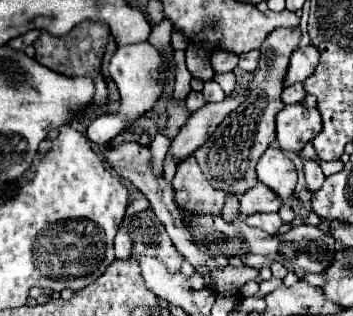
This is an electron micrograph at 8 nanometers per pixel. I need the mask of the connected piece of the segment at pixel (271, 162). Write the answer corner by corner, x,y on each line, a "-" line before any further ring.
278,147
266,149
266,153
258,161
256,173
258,181
270,187
280,199
288,199
294,193
298,177
296,167

